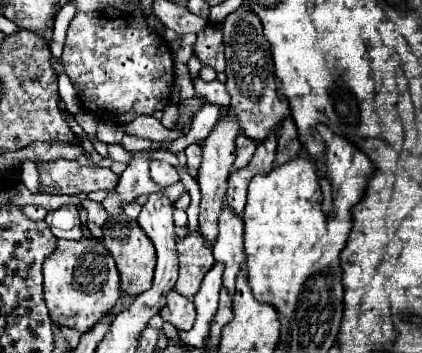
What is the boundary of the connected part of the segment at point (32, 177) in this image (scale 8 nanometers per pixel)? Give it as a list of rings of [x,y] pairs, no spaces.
[[[24,161],[22,163],[22,183],[32,191],[36,193],[36,183],[38,183],[38,171],[36,171],[36,163],[34,161]]]

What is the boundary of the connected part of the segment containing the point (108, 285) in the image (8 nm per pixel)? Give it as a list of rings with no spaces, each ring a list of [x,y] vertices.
[[[60,239],[56,251],[42,265],[44,301],[54,325],[70,327],[80,333],[90,331],[120,299],[120,277],[116,263],[100,239],[66,241]]]

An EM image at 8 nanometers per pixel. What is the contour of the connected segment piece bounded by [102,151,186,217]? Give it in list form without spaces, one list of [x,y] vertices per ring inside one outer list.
[[[136,151],[132,163],[124,173],[120,175],[120,183],[116,187],[116,193],[106,197],[102,201],[104,209],[108,211],[110,217],[118,217],[124,213],[124,205],[136,201],[140,195],[152,195],[152,193],[162,193],[170,199],[174,205],[176,199],[186,191],[181,182],[175,183],[169,187],[156,187],[150,177],[148,177],[148,165],[152,159],[148,159],[150,151]]]

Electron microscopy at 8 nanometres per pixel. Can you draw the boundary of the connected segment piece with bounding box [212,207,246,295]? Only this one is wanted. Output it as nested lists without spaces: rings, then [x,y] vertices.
[[[228,207],[222,209],[220,215],[220,235],[213,245],[213,255],[216,261],[226,265],[224,271],[224,287],[230,295],[234,295],[236,277],[240,275],[242,267],[246,265],[244,255],[244,223],[242,217],[234,215]]]

